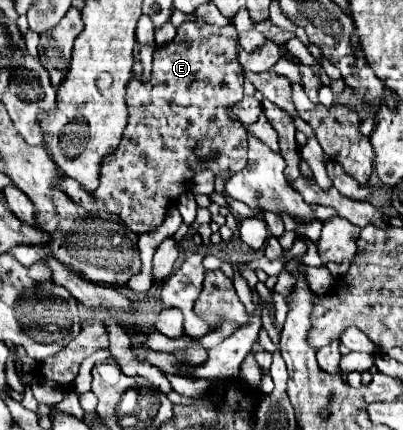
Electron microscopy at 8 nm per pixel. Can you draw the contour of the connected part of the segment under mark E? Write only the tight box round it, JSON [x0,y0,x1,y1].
[59,23,247,233]

